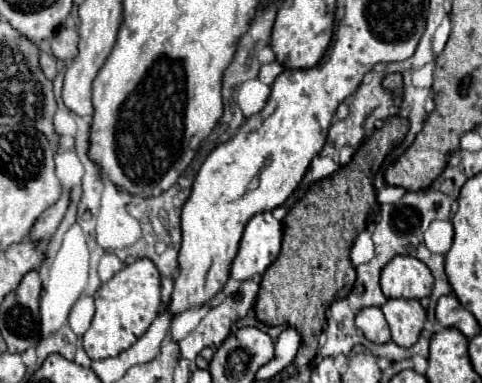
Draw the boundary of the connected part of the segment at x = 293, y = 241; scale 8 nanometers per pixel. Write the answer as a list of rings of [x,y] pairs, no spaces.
[[[393,115],[393,117],[389,117],[389,119],[385,119],[385,125],[381,127],[381,129],[377,129],[359,149],[357,149],[357,153],[353,155],[353,159],[351,159],[351,165],[349,167],[345,167],[345,169],[339,169],[339,175],[333,175],[333,177],[327,177],[321,179],[311,187],[311,191],[305,195],[305,199],[301,199],[287,215],[285,215],[285,219],[283,219],[283,247],[281,247],[281,255],[269,265],[269,269],[265,271],[265,275],[263,275],[263,279],[261,279],[261,289],[259,289],[259,295],[257,295],[257,301],[255,301],[255,315],[257,315],[257,319],[263,323],[263,325],[267,325],[267,327],[275,327],[275,325],[289,325],[289,327],[293,327],[293,329],[297,329],[299,331],[299,335],[303,337],[303,343],[307,345],[307,347],[315,347],[317,349],[317,341],[319,341],[319,335],[321,335],[321,331],[323,331],[323,325],[326,323],[326,312],[330,305],[338,300],[345,298],[353,289],[355,281],[356,281],[356,271],[350,261],[350,249],[353,244],[353,239],[367,227],[367,219],[369,219],[370,214],[374,212],[374,206],[377,205],[376,199],[376,191],[373,189],[373,179],[375,179],[375,173],[377,173],[377,169],[381,167],[381,163],[383,163],[383,159],[386,158],[391,149],[395,147],[395,145],[401,145],[403,143],[403,139],[405,139],[405,135],[407,135],[407,131],[409,131],[409,121],[405,119],[405,117],[397,117],[397,115]]]

